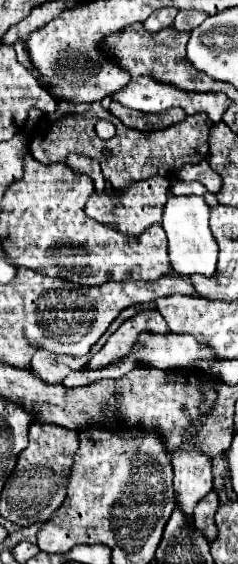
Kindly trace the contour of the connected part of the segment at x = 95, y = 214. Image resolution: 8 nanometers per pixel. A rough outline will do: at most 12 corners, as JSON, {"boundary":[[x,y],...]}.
{"boundary":[[161,175],[93,193],[85,213],[131,237],[159,225],[169,181]]}

